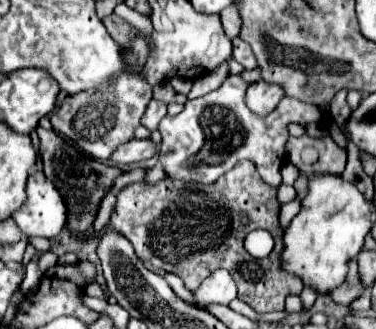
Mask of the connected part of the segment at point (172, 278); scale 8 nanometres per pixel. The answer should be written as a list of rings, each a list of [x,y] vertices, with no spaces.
[[[164,274],[164,280],[170,284],[170,288],[182,298],[182,300],[186,300],[186,302],[194,302],[192,300],[192,292],[188,292],[186,288],[184,288],[184,284],[182,284],[182,280],[176,276],[176,274]]]

